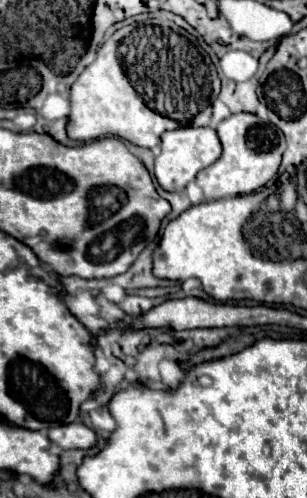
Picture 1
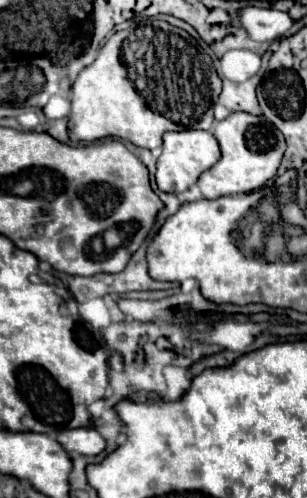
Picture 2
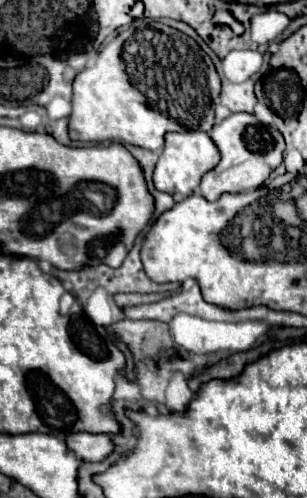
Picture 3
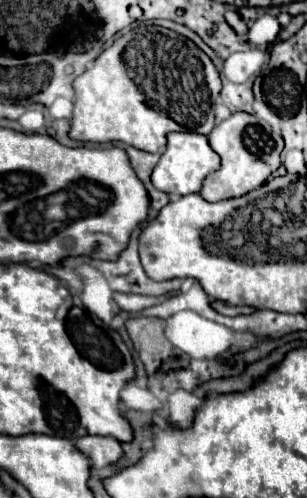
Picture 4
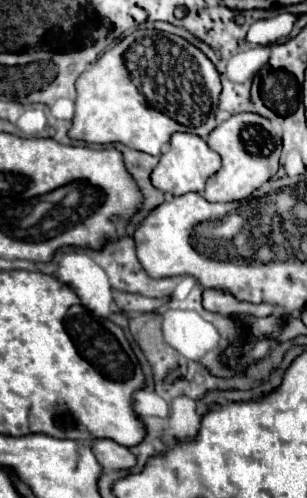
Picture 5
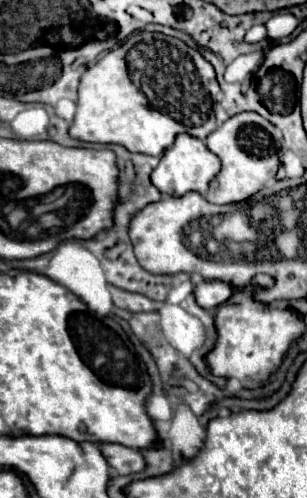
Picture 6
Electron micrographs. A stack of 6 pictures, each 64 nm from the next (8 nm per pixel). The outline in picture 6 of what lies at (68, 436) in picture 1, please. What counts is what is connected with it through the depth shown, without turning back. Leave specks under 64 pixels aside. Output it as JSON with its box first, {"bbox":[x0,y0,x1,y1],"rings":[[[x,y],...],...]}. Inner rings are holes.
{"bbox":[100,444,146,476],"rings":[[[102,444],[100,448],[102,448],[102,452],[104,452],[114,474],[122,474],[122,476],[138,474],[146,468],[146,460],[140,454],[140,450],[126,448],[120,444]]]}

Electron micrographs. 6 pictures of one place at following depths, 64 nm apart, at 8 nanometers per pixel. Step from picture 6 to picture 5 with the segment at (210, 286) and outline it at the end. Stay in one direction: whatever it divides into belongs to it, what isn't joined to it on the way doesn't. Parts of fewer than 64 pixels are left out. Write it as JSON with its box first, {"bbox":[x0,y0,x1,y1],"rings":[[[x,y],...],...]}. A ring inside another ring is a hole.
{"bbox":[202,288,276,316],"rings":[[[202,288],[202,304],[210,312],[220,312],[224,316],[228,314],[254,314],[254,316],[268,316],[276,312],[276,306],[272,304],[248,304],[236,300],[228,290],[220,288]]]}

